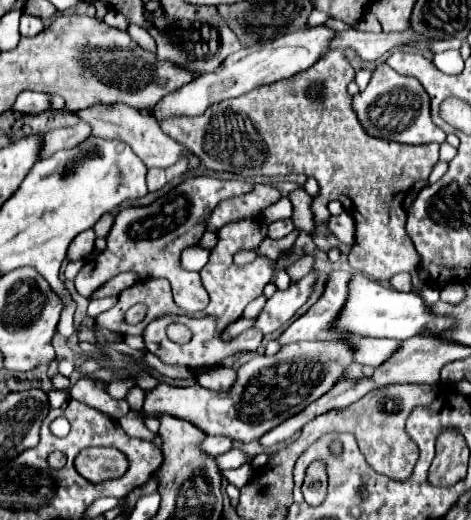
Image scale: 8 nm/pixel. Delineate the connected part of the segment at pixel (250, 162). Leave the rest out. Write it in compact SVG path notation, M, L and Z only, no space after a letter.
M330 50L328 54L324 54L324 58L320 58L320 62L316 62L316 66L310 66L308 70L302 70L302 74L296 74L292 78L286 78L286 80L280 80L280 82L274 82L274 84L268 84L268 86L260 86L244 96L238 96L238 98L230 98L230 100L224 100L220 104L214 104L210 106L202 116L194 116L194 118L172 118L172 120L164 120L160 122L162 130L170 136L170 138L176 138L176 142L180 142L188 152L192 152L194 156L200 158L200 162L210 168L210 170L218 170L218 172L232 172L232 174L238 174L238 176L288 176L288 174L306 174L306 176L314 176L318 186L320 186L320 192L318 196L312 200L312 214L314 214L314 224L322 224L327 221L323 221L325 211L322 208L326 206L328 200L340 200L344 210L354 218L356 234L355 242L348 254L348 262L356 272L362 272L362 274L368 274L370 278L374 280L390 280L394 274L398 272L412 272L412 268L418 264L418 254L414 250L414 244L412 240L406 236L404 232L404 222L406 222L406 212L402 208L402 202L406 198L406 194L410 192L410 188L416 184L416 182L422 182L422 180L428 180L432 168L436 166L438 162L438 148L440 144L422 144L422 146L408 146L408 144L398 144L398 142L386 142L386 140L380 140L380 138L372 138L364 132L364 128L358 124L356 120L356 114L352 112L352 96L346 92L346 86L348 82L354 78L354 68L350 66L350 62L346 60L344 52L342 50Z

